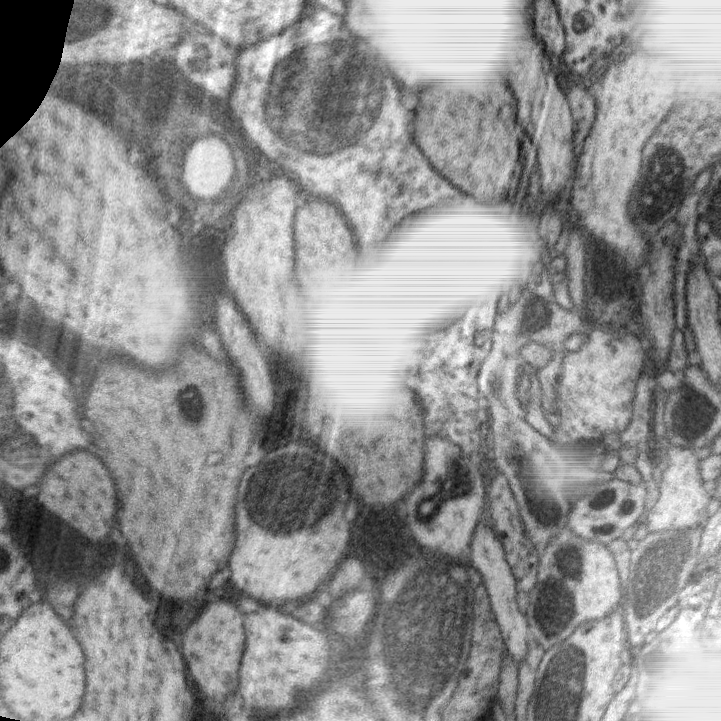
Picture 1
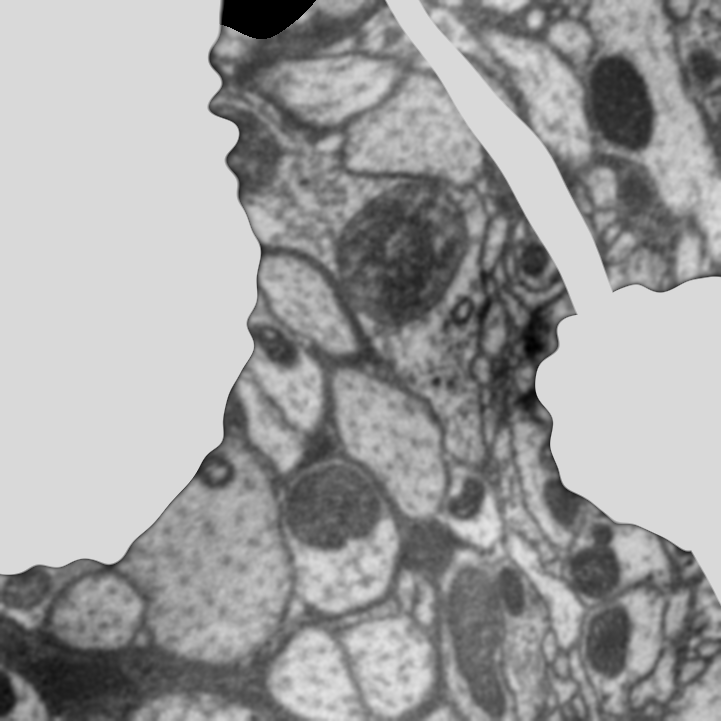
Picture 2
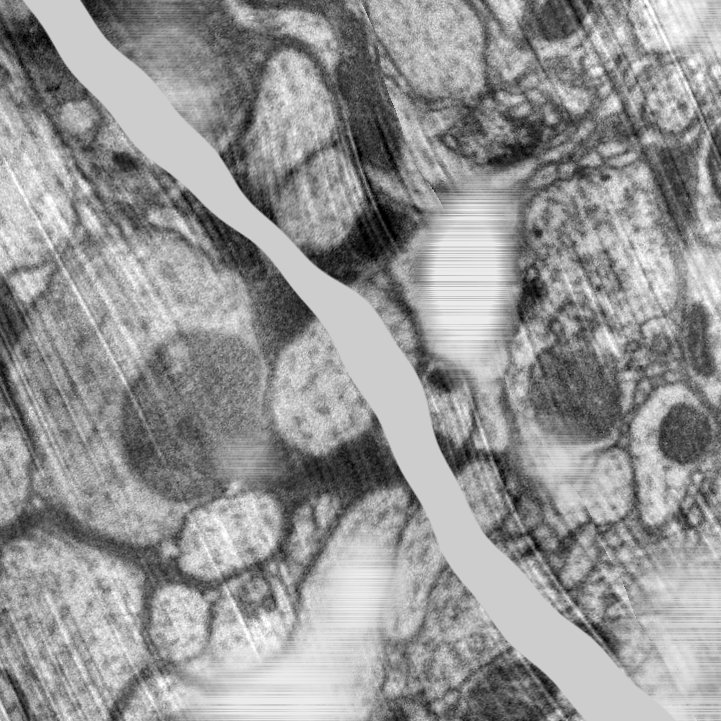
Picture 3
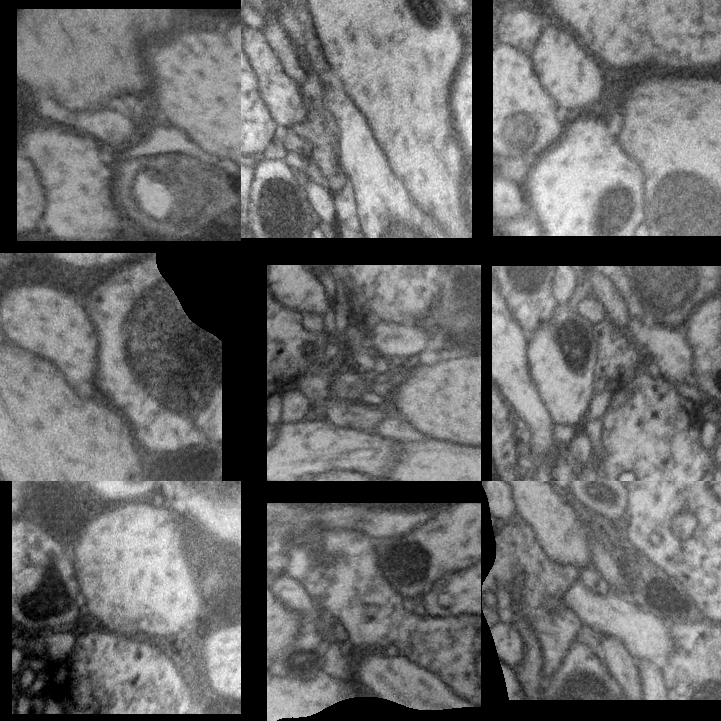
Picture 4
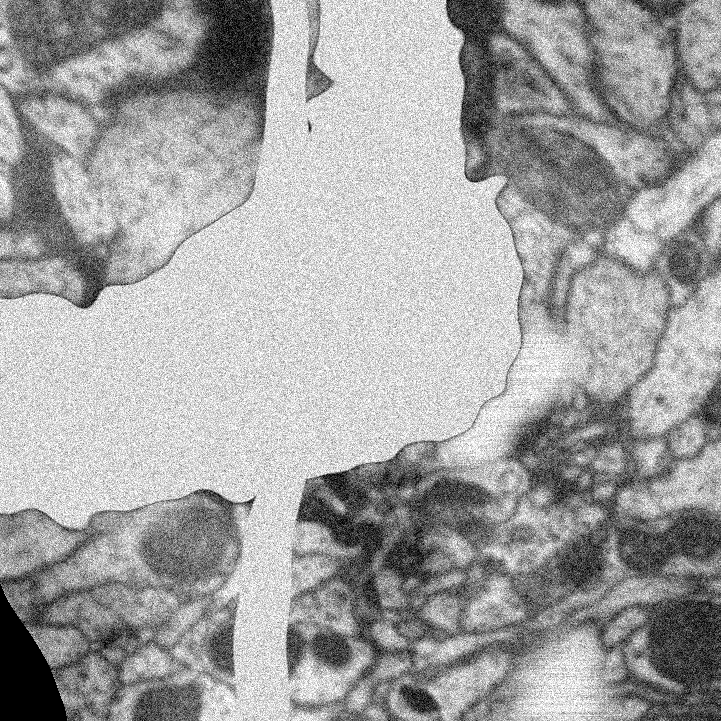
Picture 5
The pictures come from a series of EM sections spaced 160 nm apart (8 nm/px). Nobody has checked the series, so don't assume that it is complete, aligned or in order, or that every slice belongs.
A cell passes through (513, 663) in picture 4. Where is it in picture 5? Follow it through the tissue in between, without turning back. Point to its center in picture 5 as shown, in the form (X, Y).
(621, 709)

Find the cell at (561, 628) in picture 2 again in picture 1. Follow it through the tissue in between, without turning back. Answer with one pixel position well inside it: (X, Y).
(487, 555)

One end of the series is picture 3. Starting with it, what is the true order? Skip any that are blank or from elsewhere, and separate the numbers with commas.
3, 4, 5, 1, 2

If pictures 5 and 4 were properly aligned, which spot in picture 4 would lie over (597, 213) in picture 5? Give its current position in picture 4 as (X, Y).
(299, 577)

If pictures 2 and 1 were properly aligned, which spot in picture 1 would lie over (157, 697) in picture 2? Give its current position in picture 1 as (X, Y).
(122, 613)

